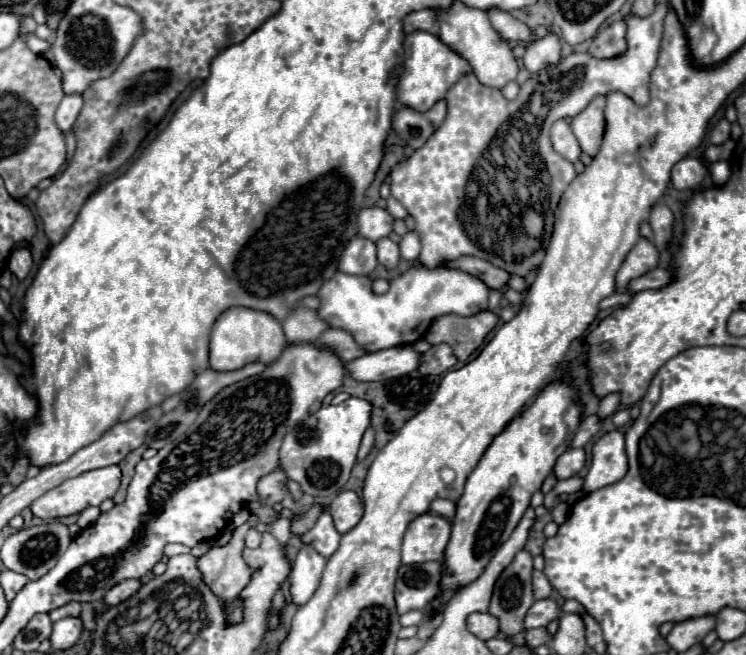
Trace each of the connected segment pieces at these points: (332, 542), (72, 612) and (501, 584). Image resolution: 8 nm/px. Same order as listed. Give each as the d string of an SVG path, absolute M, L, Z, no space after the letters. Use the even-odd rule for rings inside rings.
M322 512L322 516L318 518L316 526L306 532L302 538L302 544L312 544L312 548L316 548L316 552L320 552L324 558L332 556L338 548L336 544L336 528L332 522L332 516L326 512Z
M68 602L56 610L50 612L50 618L56 622L60 618L66 618L66 616L80 616L80 604L78 602Z
M520 550L498 576L488 612L500 620L506 636L514 636L524 630L522 620L532 604L532 556Z

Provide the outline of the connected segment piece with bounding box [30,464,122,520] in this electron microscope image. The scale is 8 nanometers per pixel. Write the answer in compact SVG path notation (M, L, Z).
M112 464L108 468L98 468L98 470L90 470L84 472L72 480L66 480L64 484L48 490L44 496L36 498L30 506L32 514L38 518L62 518L62 516L70 516L70 514L78 514L88 506L100 506L106 498L112 498L120 486L120 466Z

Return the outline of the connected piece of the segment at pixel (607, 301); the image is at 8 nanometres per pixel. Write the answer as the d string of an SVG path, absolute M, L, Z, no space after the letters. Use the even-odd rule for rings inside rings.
M612 294L600 302L600 308L606 310L606 308L616 308L616 306L626 306L630 302L630 298L632 298L632 294Z

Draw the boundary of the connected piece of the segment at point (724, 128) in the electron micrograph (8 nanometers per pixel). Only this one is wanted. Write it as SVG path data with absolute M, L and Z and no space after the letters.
M722 118L710 132L710 142L712 144L724 144L730 138L730 122Z

